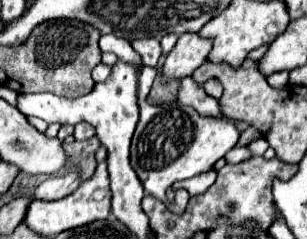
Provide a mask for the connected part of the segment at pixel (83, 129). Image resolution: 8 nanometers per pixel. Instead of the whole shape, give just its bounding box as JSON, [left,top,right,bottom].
[74,121,94,141]

